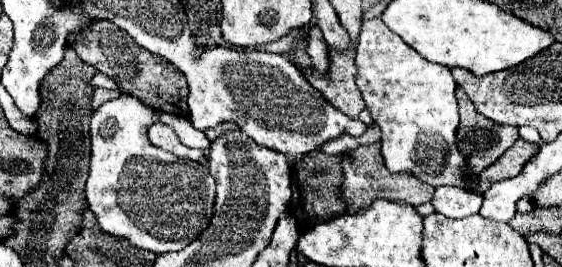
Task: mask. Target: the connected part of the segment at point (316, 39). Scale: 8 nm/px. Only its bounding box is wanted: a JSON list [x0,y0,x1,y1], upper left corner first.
[307,26,329,76]

